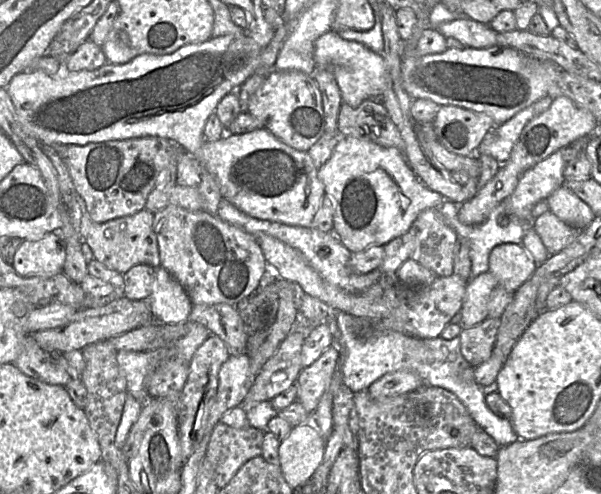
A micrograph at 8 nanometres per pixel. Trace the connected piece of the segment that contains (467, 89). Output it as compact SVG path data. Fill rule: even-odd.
M404 43L404 55L401 63L402 84L413 99L429 99L440 106L452 105L484 112L493 119L495 128L508 121L519 111L547 96L551 84L561 72L561 69L552 61L542 61L542 65L545 67L544 74L531 72L524 65L524 55L512 47L492 46L488 48L448 48L438 54L407 57Z

